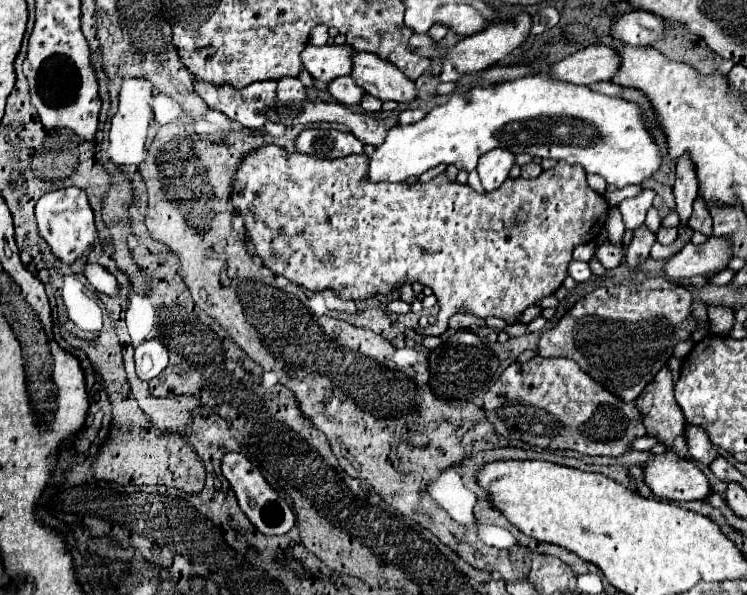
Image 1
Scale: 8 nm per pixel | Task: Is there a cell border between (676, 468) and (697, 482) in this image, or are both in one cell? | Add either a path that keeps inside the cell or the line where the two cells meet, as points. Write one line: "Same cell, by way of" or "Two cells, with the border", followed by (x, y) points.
Same cell, by way of (686, 479)

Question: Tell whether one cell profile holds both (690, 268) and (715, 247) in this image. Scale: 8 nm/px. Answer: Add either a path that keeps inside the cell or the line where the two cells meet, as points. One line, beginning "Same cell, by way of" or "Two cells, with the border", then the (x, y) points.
Same cell, by way of (692, 267)

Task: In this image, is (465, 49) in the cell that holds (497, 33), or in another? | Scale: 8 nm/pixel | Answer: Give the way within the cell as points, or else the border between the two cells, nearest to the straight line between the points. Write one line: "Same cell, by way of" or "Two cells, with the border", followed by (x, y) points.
Same cell, by way of (480, 40)

